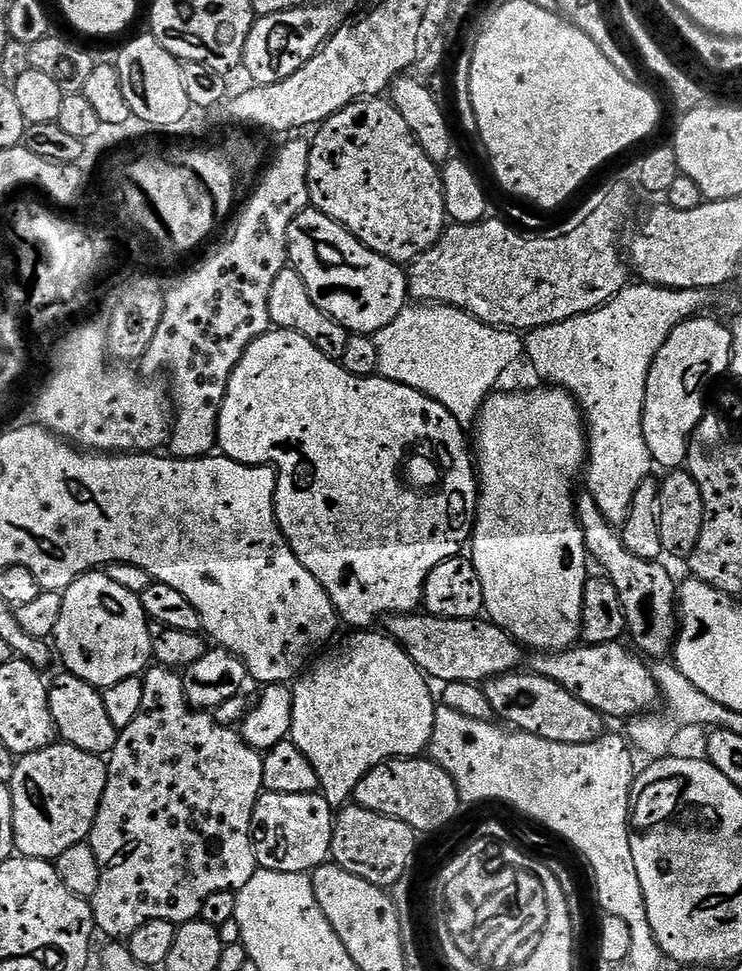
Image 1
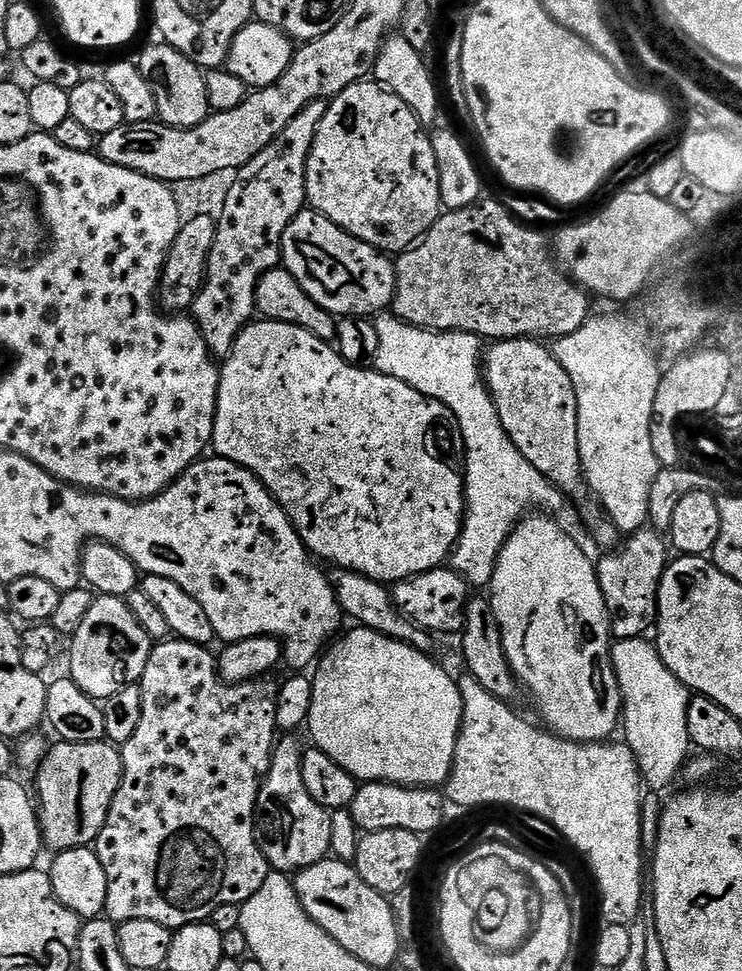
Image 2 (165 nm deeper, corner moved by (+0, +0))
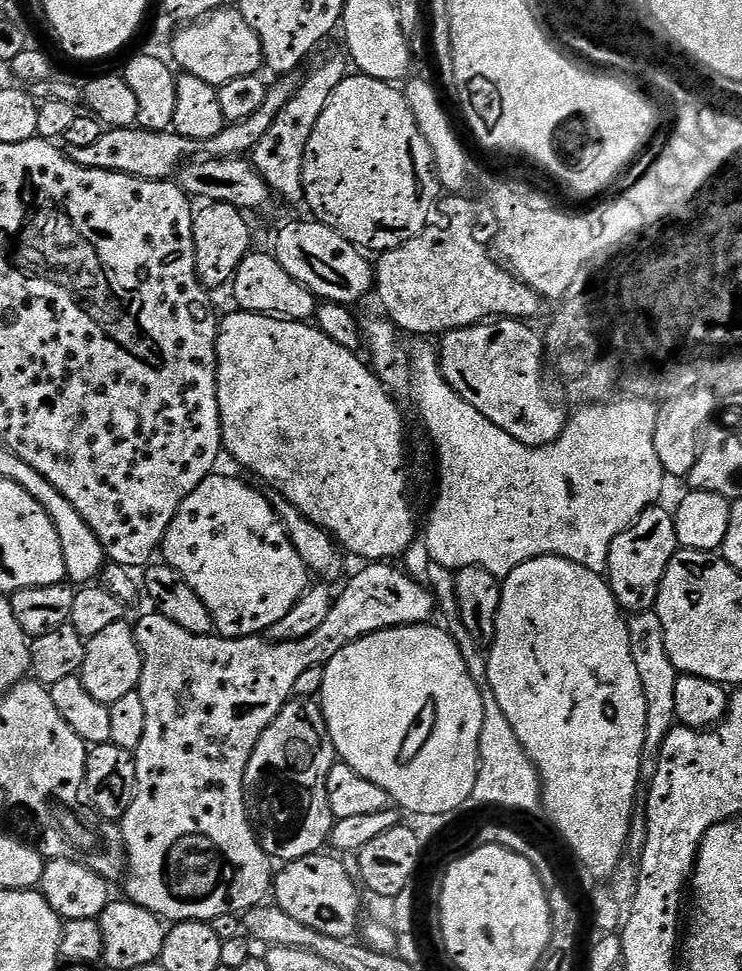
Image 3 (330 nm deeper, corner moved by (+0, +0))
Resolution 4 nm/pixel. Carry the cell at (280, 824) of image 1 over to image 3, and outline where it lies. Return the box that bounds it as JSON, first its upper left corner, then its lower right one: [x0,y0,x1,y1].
[246,698,338,862]

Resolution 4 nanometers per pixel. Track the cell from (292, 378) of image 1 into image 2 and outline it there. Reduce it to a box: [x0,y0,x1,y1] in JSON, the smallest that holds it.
[211,319,464,586]

